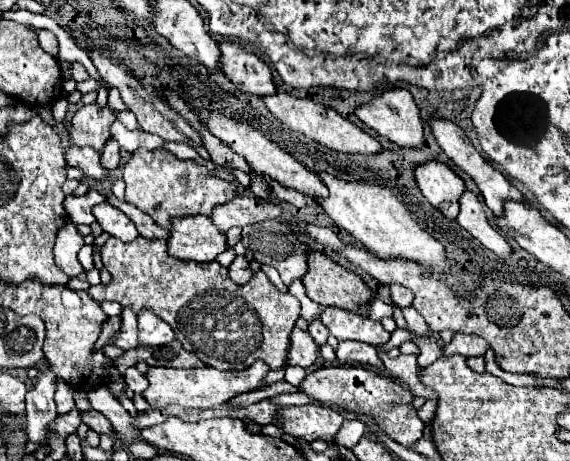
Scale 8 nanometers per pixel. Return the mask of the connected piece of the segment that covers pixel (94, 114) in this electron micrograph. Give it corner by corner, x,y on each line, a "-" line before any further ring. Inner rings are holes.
87,104
75,112
69,128
69,142
75,146
91,146
95,152
103,152
105,142
111,138
109,128
115,122
115,112
105,106

